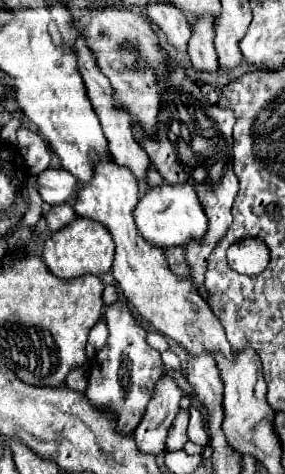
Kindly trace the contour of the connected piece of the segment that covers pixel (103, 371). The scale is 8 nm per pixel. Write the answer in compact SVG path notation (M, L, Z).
M123 301L107 307L105 321L109 327L109 337L103 349L93 357L85 395L97 409L113 415L117 411L119 433L131 435L141 421L143 411L139 409L143 409L147 401L155 395L155 385L165 375L167 367L161 361L161 353L145 343L145 329L133 319L129 307Z

